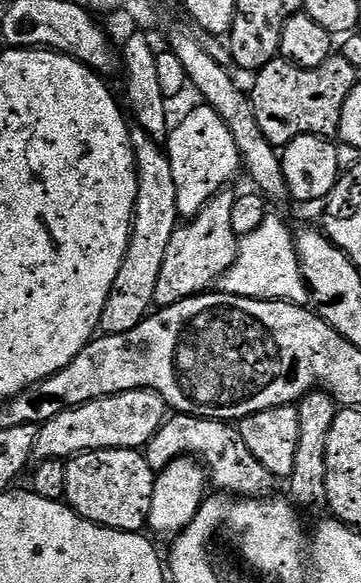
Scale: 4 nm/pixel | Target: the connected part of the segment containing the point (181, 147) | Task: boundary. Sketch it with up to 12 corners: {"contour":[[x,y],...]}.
{"contour":[[207,105],[169,132],[179,213],[193,218],[242,167]]}

